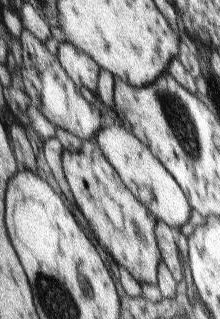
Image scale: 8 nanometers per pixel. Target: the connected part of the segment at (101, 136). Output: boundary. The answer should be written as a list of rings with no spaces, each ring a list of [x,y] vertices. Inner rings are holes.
[[[112,124],[101,127],[97,134],[98,146],[102,149],[106,160],[112,164],[126,188],[133,192],[139,201],[158,220],[163,220],[172,229],[179,231],[190,222],[193,210],[184,196],[184,192],[174,177],[162,166],[162,163],[150,149],[138,140],[132,132],[126,130],[123,124]]]

